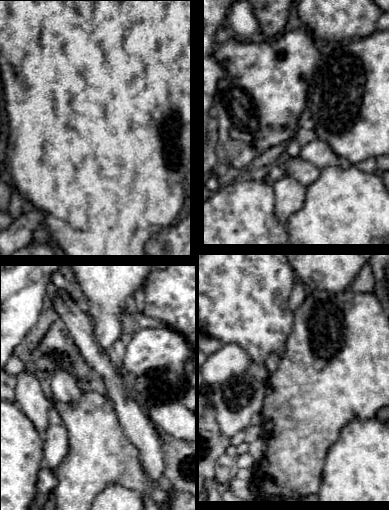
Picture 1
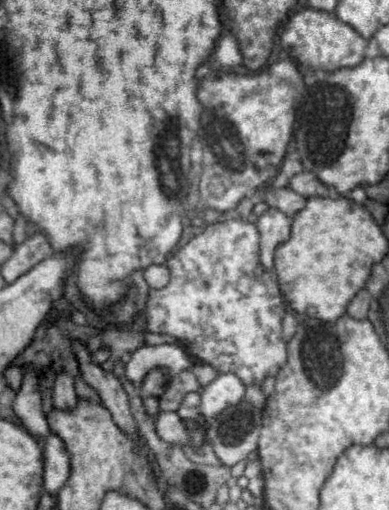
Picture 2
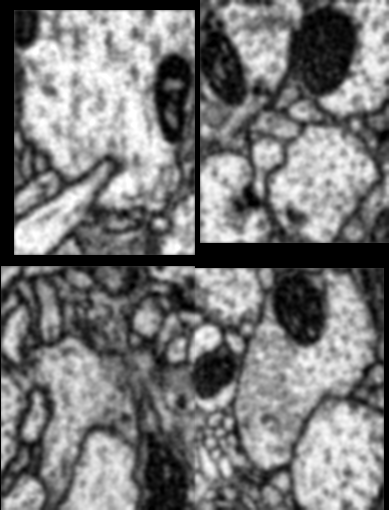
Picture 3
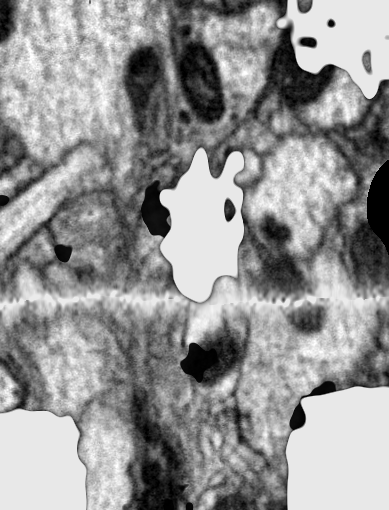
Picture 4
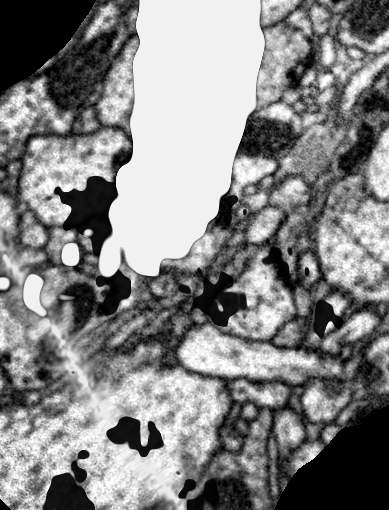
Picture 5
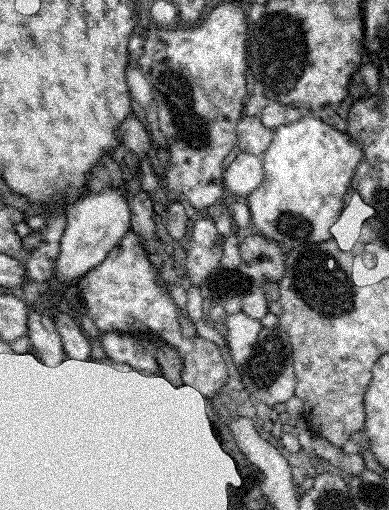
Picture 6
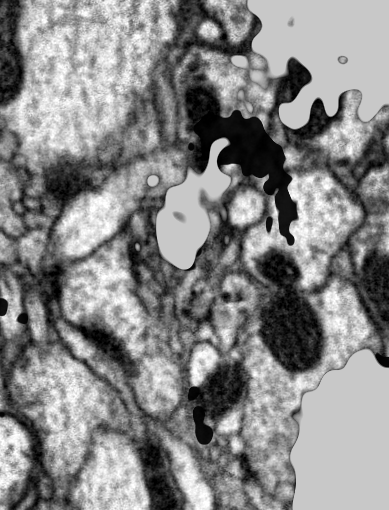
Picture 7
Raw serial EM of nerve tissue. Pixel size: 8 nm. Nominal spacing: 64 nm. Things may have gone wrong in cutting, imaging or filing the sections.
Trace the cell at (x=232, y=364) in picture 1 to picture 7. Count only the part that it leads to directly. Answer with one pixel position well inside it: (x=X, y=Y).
(x=204, y=360)

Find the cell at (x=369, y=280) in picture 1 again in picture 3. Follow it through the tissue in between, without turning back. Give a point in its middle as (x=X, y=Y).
(x=353, y=232)

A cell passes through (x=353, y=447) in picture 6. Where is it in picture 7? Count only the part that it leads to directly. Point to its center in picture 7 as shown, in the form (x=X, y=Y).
(x=286, y=492)

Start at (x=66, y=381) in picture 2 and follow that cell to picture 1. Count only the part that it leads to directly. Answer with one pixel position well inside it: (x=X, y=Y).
(x=65, y=388)

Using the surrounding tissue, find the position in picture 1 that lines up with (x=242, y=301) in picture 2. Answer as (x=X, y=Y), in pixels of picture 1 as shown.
(x=247, y=266)

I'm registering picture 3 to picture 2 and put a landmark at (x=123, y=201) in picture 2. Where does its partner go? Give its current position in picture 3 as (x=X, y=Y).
(x=129, y=147)

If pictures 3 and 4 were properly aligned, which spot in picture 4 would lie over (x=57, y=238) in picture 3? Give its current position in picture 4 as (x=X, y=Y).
(x=29, y=232)

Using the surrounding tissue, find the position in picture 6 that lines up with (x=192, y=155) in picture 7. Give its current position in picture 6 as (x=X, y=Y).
(x=178, y=135)

